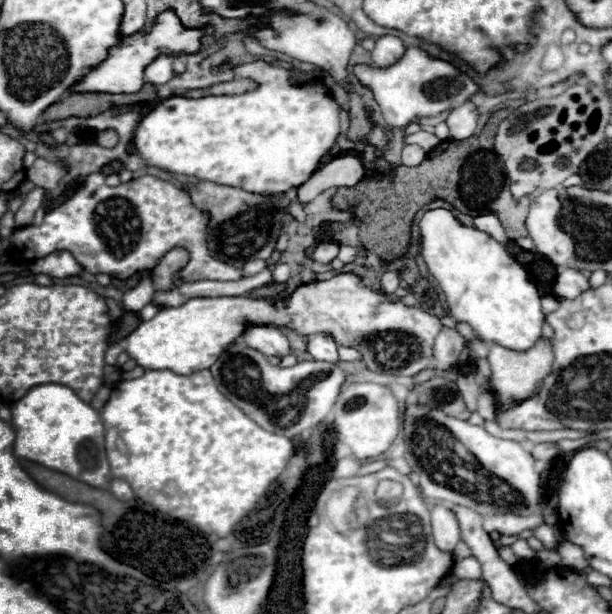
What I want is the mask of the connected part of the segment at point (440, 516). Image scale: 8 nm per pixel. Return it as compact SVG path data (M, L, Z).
M436 504L432 508L432 532L438 548L442 550L454 550L454 546L460 542L460 524L448 506Z

